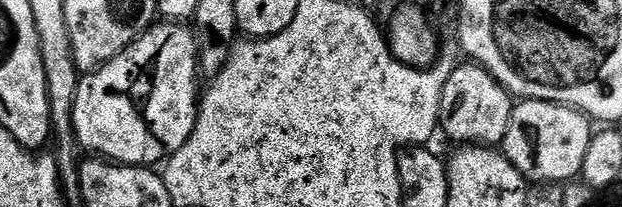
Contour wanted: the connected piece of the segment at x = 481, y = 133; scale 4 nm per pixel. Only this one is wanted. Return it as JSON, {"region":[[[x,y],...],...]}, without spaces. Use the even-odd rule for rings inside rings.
{"region":[[[459,64],[456,72],[448,76],[442,97],[440,130],[454,141],[454,144],[497,147],[508,132],[508,120],[512,120],[516,102],[509,90],[477,64]]]}

